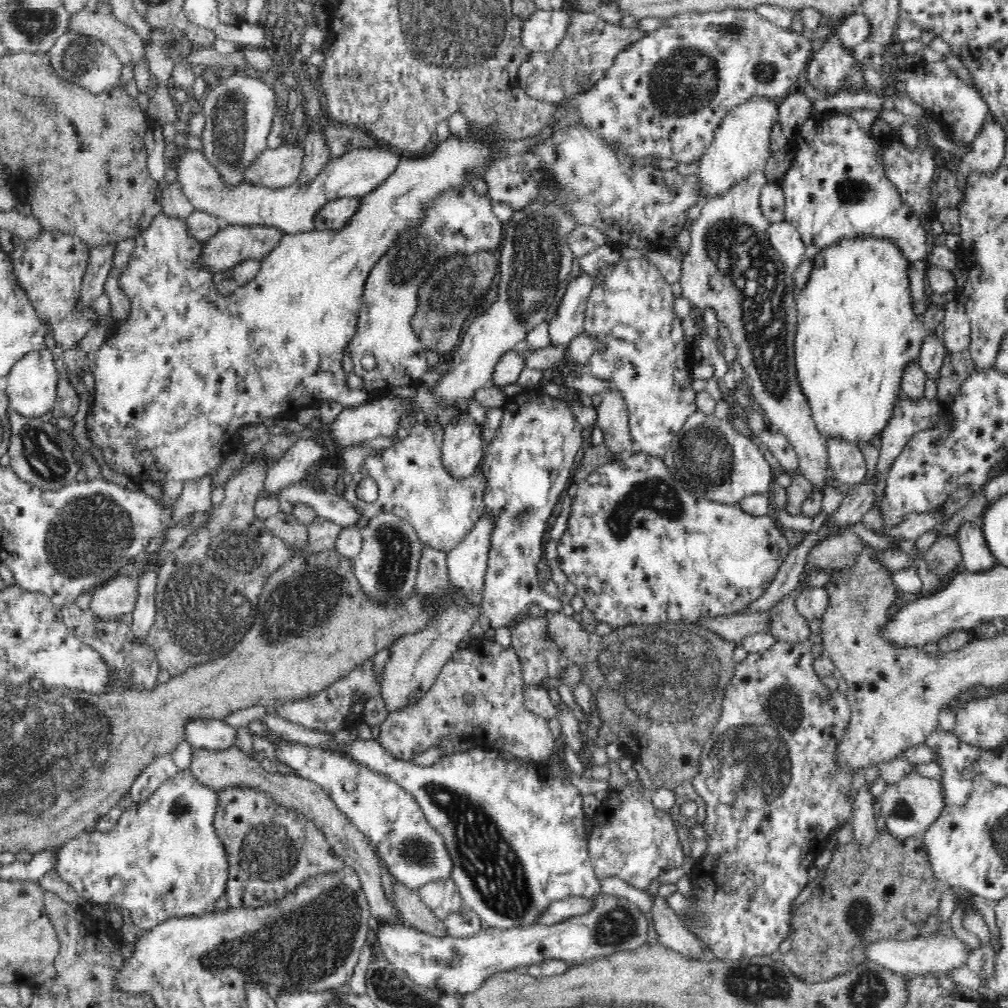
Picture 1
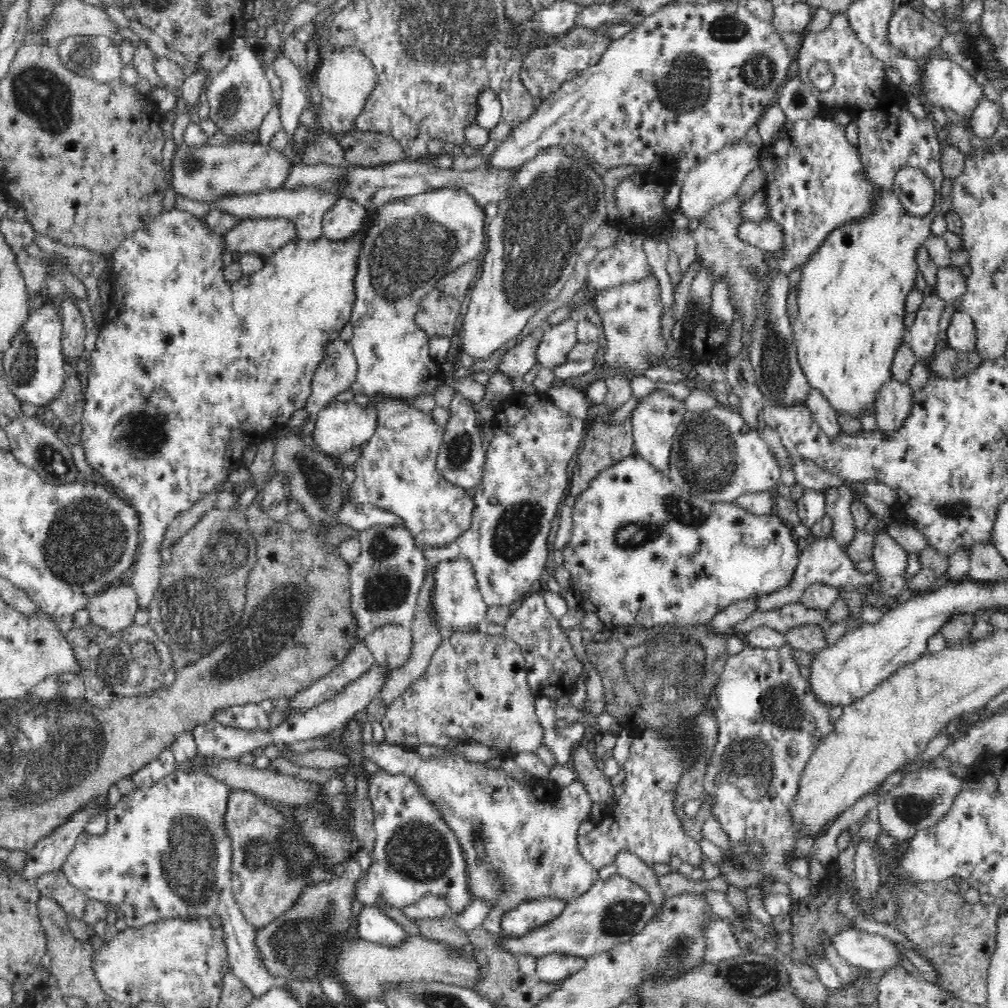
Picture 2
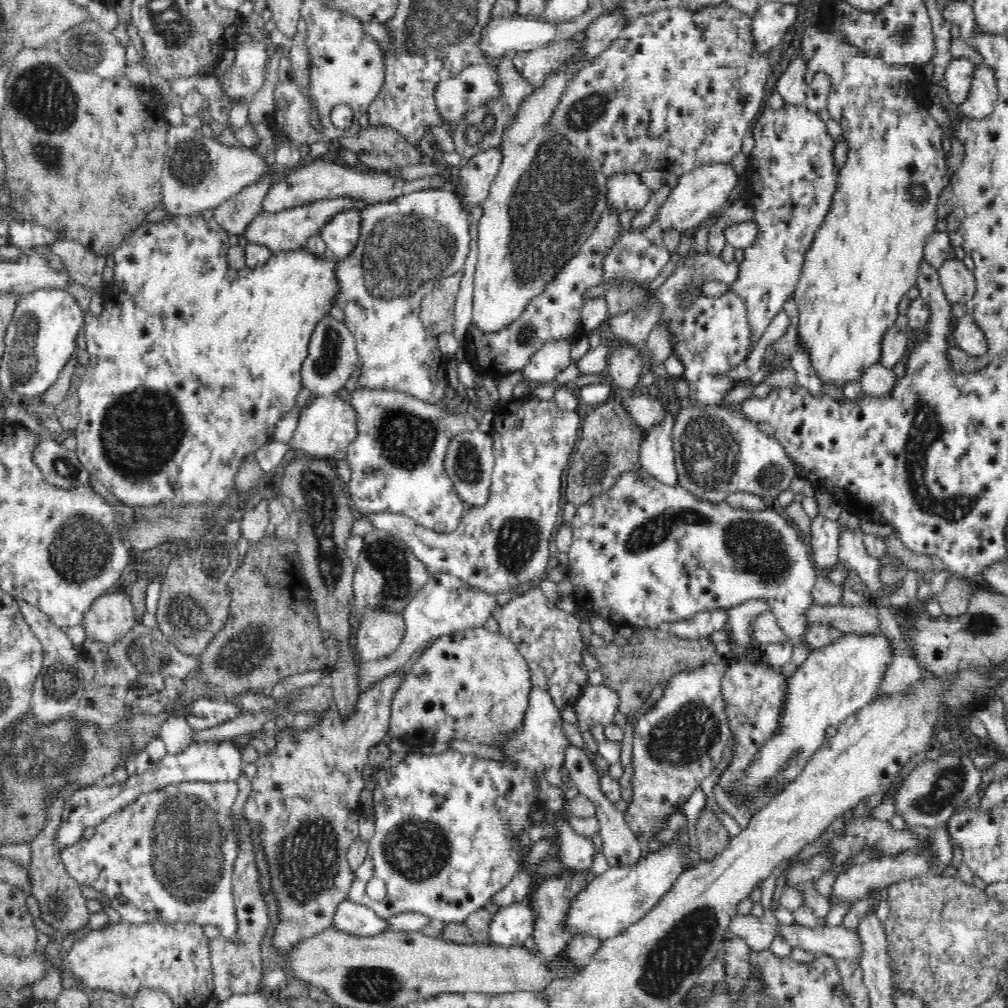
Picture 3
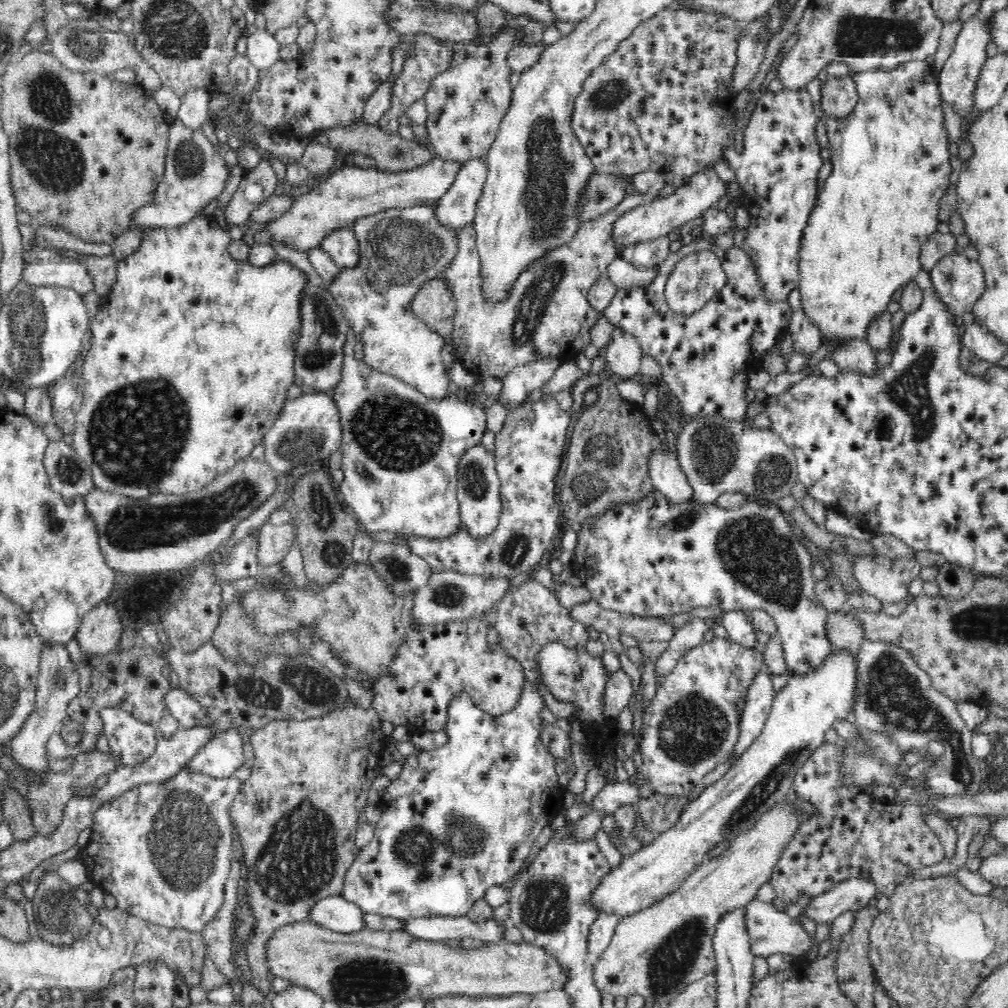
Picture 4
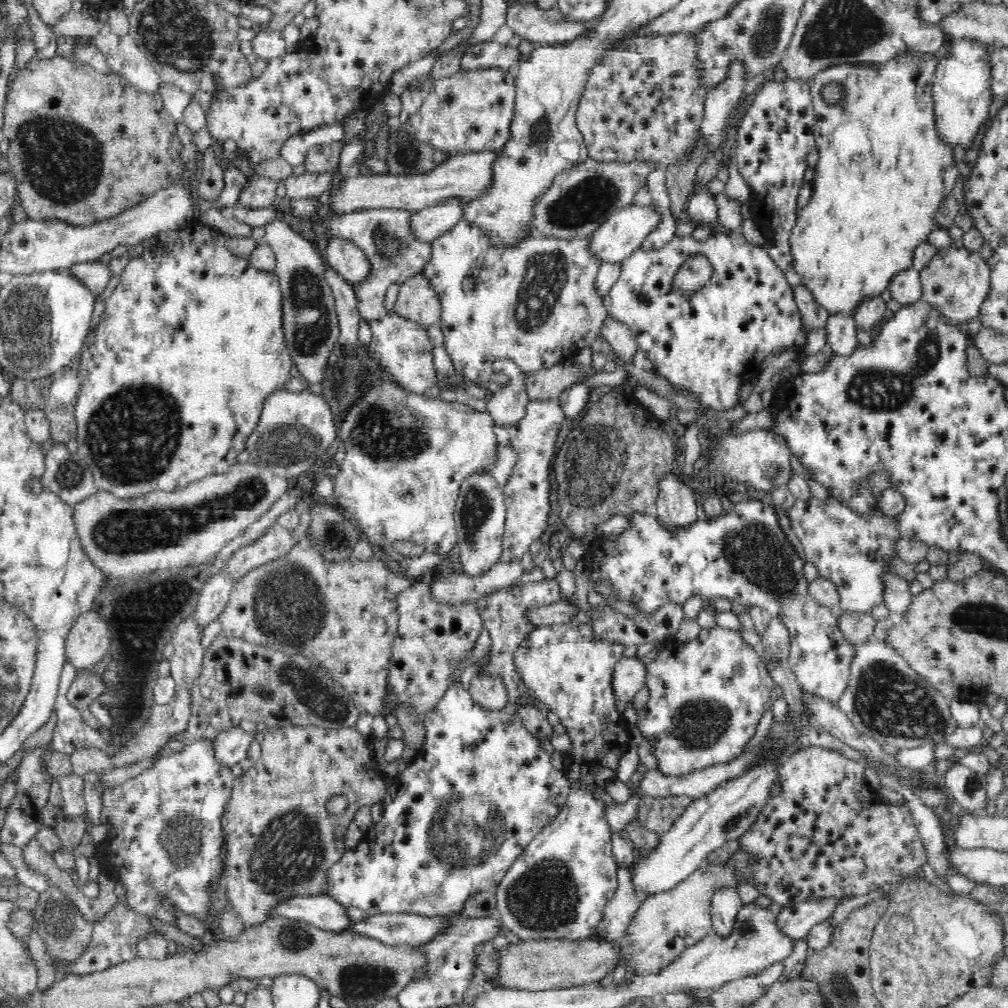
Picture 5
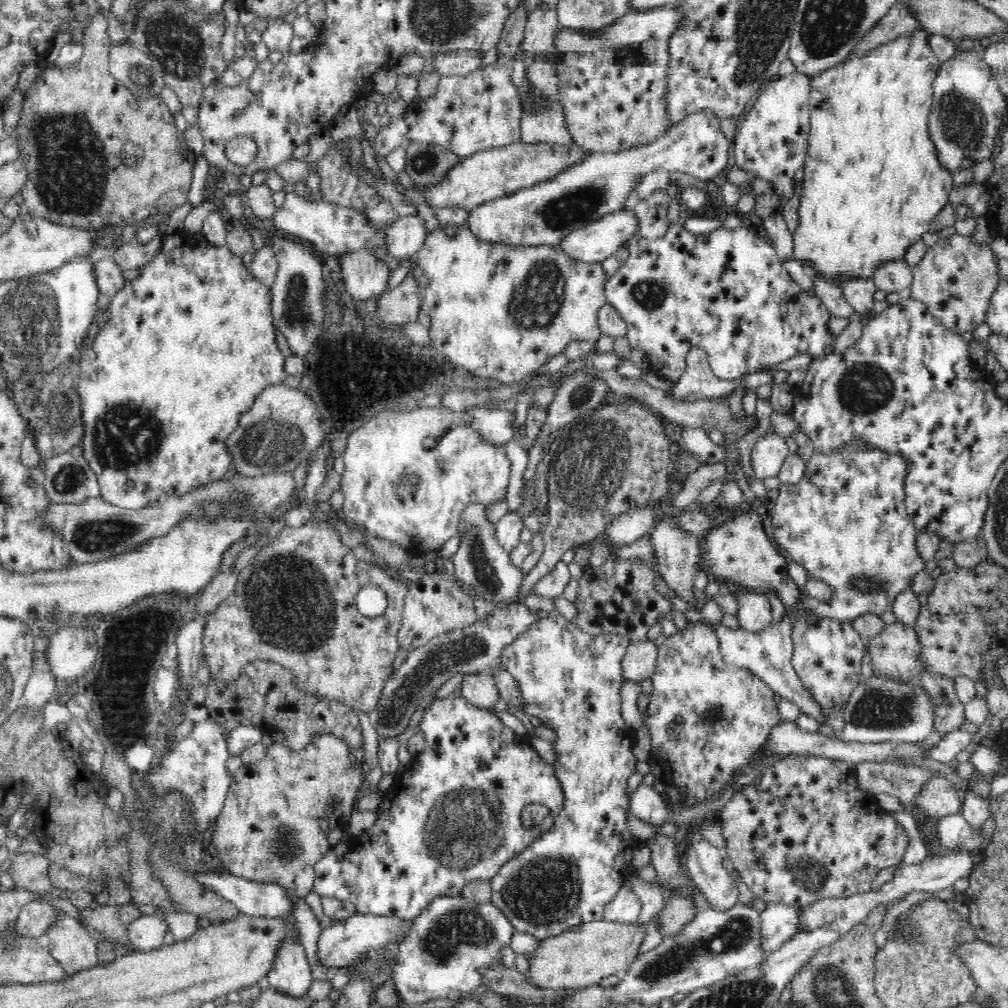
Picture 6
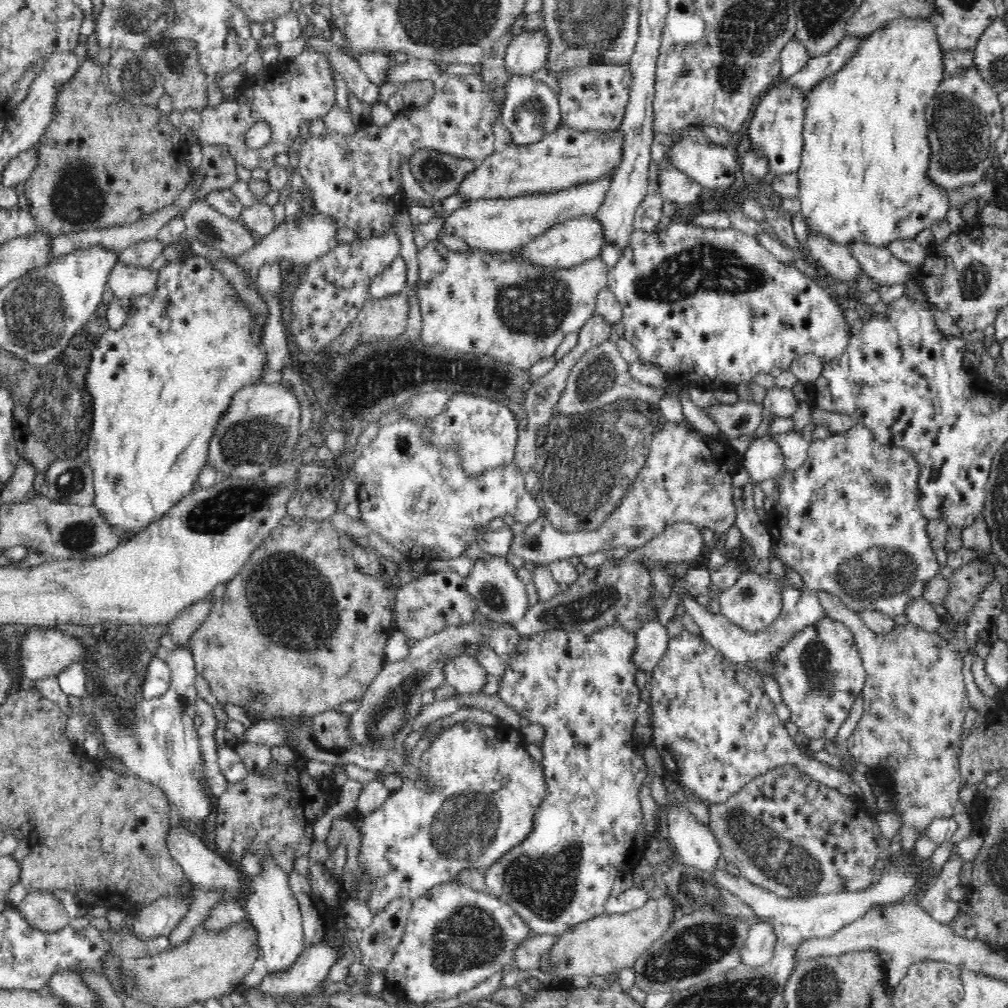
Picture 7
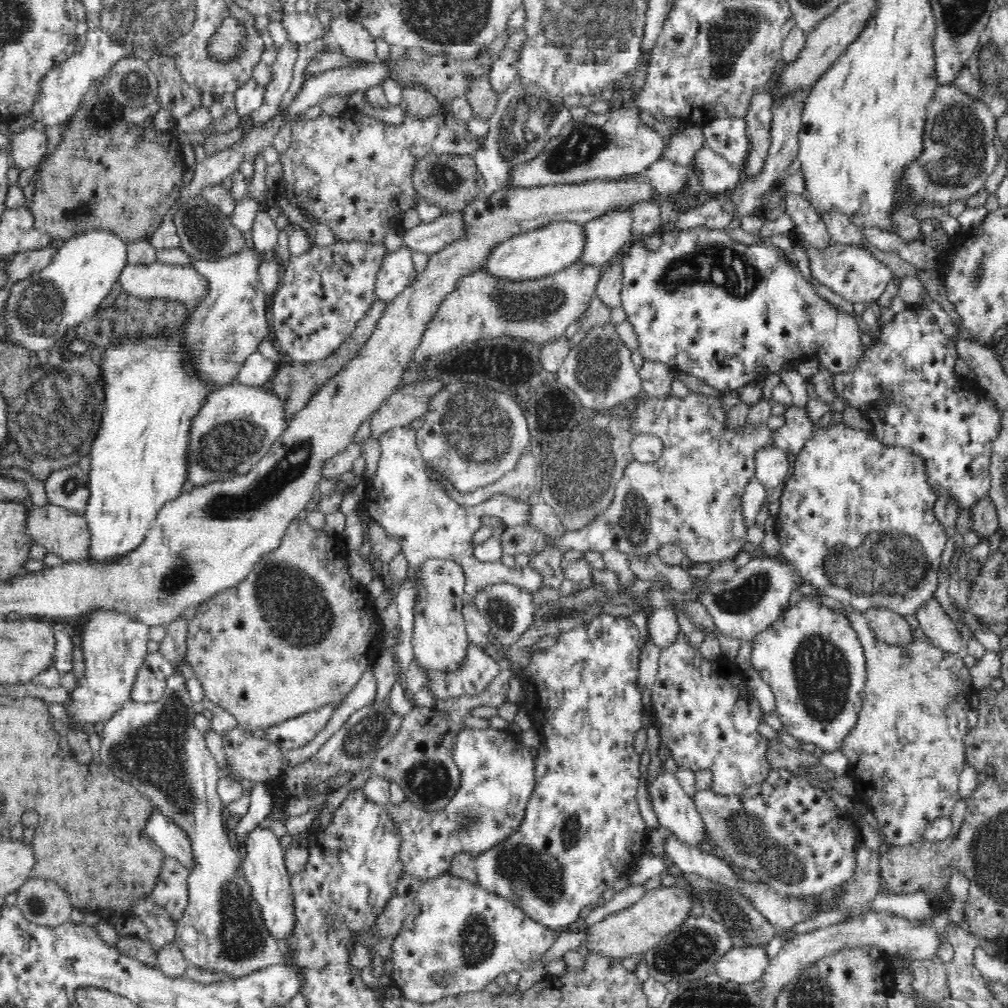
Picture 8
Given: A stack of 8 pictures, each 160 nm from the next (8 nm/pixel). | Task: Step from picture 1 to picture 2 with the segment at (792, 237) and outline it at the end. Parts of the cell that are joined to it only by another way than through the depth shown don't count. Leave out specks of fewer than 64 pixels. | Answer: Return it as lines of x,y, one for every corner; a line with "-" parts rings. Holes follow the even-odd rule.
770,219
758,222
742,221
737,228
736,238
762,251
781,249
782,228

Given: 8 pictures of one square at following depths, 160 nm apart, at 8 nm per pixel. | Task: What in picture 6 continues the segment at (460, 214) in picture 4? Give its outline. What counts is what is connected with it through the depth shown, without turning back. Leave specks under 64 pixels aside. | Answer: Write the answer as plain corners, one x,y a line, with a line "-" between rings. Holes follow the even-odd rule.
417,212
414,216
398,216
386,231
386,256
398,261
416,255
428,234
426,222

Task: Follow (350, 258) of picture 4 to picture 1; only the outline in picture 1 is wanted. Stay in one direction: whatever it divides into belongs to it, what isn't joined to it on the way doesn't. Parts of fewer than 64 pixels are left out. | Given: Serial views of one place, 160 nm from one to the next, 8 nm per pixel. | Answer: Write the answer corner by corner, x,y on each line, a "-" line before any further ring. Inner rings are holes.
364,197
338,198
324,204
320,212
314,216
314,224
318,231
340,230
350,222
350,218
358,212

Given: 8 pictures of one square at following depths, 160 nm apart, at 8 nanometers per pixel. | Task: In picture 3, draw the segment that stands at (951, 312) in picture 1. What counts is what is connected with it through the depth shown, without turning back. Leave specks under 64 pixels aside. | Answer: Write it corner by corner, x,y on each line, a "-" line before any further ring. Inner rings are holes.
968,314
958,318
951,338
955,346
960,347
971,357
990,354
988,350
988,339
986,339
984,331
982,331
982,328

